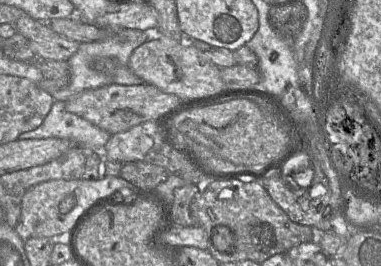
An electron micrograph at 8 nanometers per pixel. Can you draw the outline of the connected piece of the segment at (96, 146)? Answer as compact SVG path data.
M55 100L42 124L19 135L18 139L61 138L73 142L86 152L102 152L112 136L86 119L66 110L66 101Z

